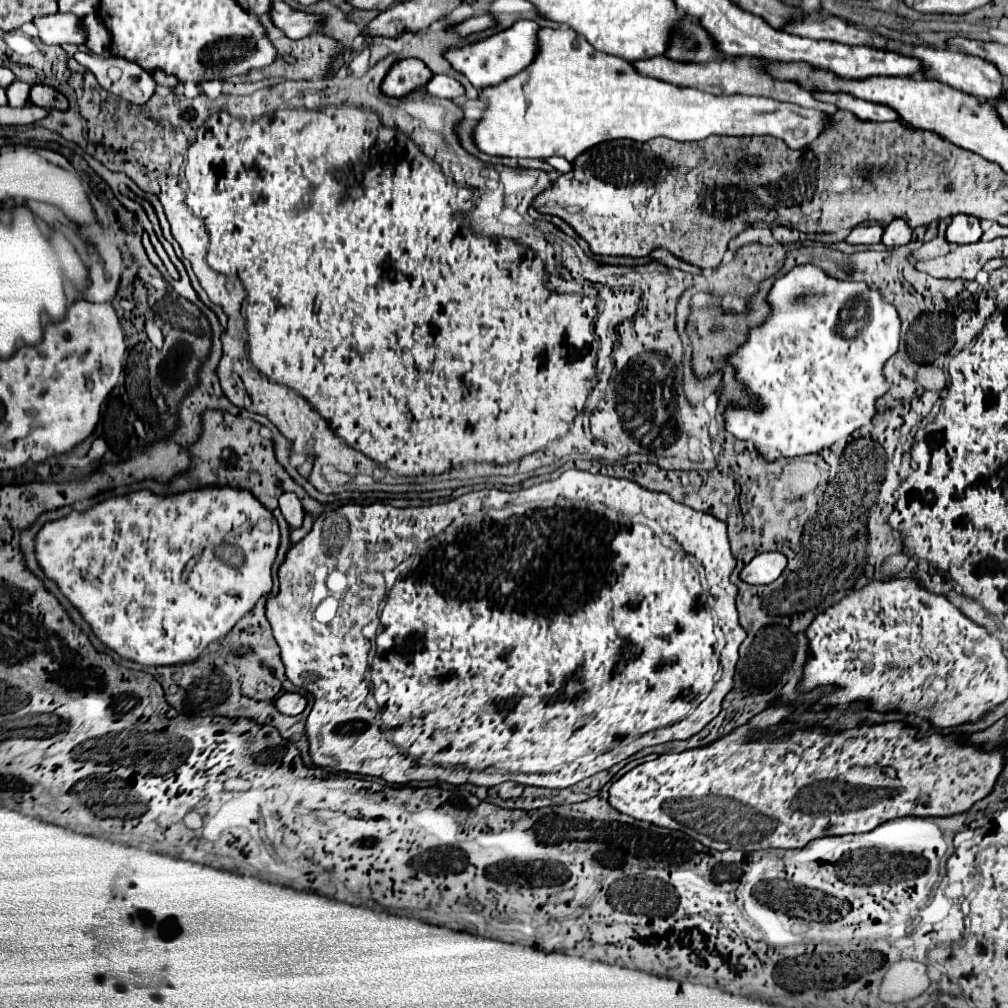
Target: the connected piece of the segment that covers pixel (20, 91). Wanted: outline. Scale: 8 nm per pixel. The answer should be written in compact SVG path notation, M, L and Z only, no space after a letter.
M15 81L7 87L7 99L9 99L9 105L11 107L25 107L29 103L29 89L31 85L29 83L23 83L23 81Z

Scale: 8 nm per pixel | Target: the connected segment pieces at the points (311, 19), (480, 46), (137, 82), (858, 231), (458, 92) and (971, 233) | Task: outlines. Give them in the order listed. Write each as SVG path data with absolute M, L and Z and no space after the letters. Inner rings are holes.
M285 1L273 3L273 23L283 29L289 39L303 39L315 31L321 31L325 25L325 15L321 13L305 13L289 7Z
M521 19L517 21L511 29L501 31L485 41L479 41L475 45L467 45L461 49L451 49L445 53L445 57L449 59L449 63L453 65L455 71L461 71L475 89L487 89L493 87L517 73L521 73L523 69L529 67L529 63L533 63L533 59L539 53L539 25L535 21L527 21Z
M75 53L75 59L89 69L99 85L121 97L127 103L143 105L155 93L155 79L147 71L141 71L135 63L125 63L125 59L103 59L89 53Z
M875 223L875 225L863 225L863 227L855 227L851 231L851 235L847 237L847 241L849 243L869 245L869 243L879 243L881 235L883 235L883 227L879 223Z
M433 75L431 83L425 85L425 91L443 99L463 99L465 95L465 87L449 75Z
M965 213L955 215L945 233L949 243L973 243L973 241L979 241L981 235L983 235L981 221L973 215L965 215Z

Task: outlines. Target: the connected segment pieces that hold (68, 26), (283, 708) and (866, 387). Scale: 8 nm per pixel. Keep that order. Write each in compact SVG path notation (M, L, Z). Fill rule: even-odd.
M45 15L35 17L33 25L39 31L39 39L45 45L81 45L81 29L77 27L77 15Z
M281 693L275 699L275 707L283 715L299 715L305 709L305 705L307 705L307 699L299 693Z
M813 263L795 265L779 277L767 293L767 303L771 307L767 321L749 329L747 341L729 357L735 379L745 387L751 401L747 407L733 403L725 407L725 431L751 443L767 463L779 457L829 451L834 445L841 451L839 445L847 443L853 431L873 421L877 399L891 387L883 375L883 365L899 349L899 313L893 303L883 299L879 289L871 289L865 281L839 281Z

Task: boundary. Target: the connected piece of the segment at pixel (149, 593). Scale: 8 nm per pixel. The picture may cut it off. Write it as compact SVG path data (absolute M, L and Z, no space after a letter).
M201 487L201 489L187 489L183 493L175 495L157 495L151 493L149 489L135 491L131 495L123 497L109 497L85 513L71 511L67 517L61 517L57 521L47 521L39 533L35 535L35 557L39 567L43 569L45 577L53 581L61 593L65 593L71 601L71 605L81 613L81 617L87 621L95 637L109 649L113 649L117 655L123 659L135 661L139 665L177 665L177 663L189 663L195 661L209 643L221 641L233 627L235 623L245 617L255 603L269 595L273 589L273 577L271 577L271 567L277 557L277 549L281 543L281 533L277 519L261 505L259 499L249 489L239 489L239 487Z

